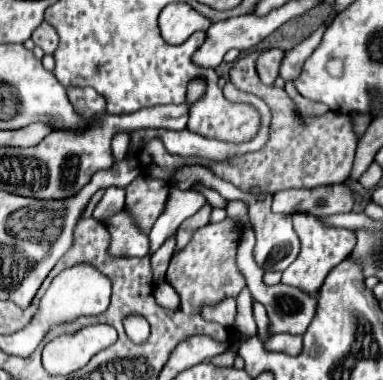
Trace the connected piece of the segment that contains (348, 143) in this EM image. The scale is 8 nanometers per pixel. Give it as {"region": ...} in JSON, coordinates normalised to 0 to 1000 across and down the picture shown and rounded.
{"region":[[[687,134],[645,139],[640,150],[619,155],[603,176],[603,218],[645,245],[666,245],[681,255],[713,297],[708,324],[708,361],[702,376],[655,408],[629,413],[619,429],[614,418],[598,429],[561,429],[546,439],[567,466],[582,476],[608,482],[629,503],[681,508],[681,503],[734,503],[760,492],[828,492],[828,487],[875,487],[896,482],[916,461],[922,408],[932,392],[932,361],[922,339],[911,345],[911,303],[854,292],[833,308],[791,308],[775,276],[755,261],[755,250],[697,250],[697,224],[681,218],[666,161]]]}

